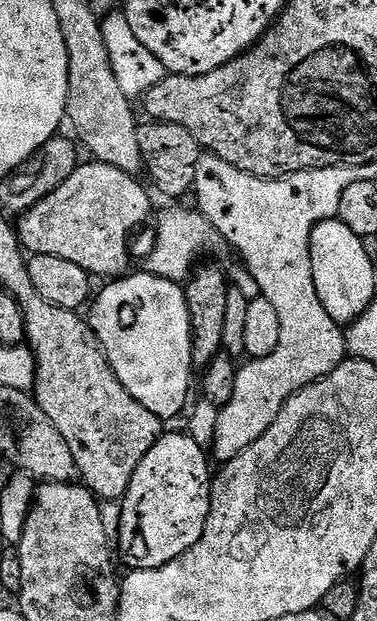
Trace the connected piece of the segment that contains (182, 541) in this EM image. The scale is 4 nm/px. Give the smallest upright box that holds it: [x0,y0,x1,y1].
[116,430,212,571]

